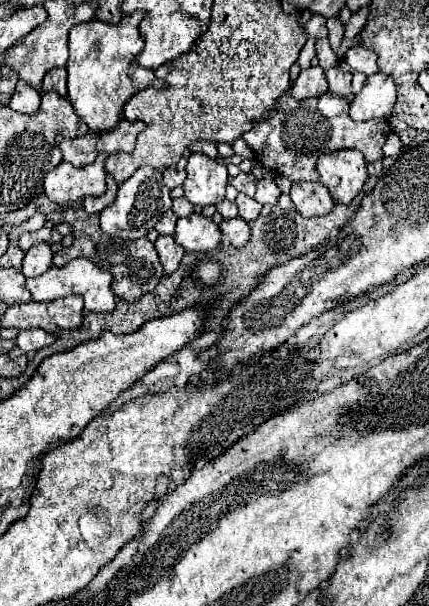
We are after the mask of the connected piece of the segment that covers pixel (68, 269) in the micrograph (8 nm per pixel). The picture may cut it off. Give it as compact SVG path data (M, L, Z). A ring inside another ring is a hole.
M73 258L61 268L51 268L37 278L27 278L27 290L35 302L51 302L55 298L65 298L71 294L79 294L85 300L85 312L113 312L117 298L111 290L111 274L107 270L99 270L85 258Z

